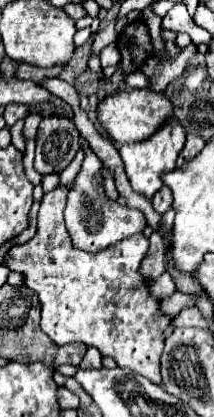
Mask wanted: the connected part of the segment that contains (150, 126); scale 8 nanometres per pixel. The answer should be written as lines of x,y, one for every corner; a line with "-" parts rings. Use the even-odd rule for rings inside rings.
126,89
120,93
108,93
96,109
96,119
102,129
114,143
136,143
148,139
162,123
172,115
172,103
164,97
164,93
154,93
150,89

